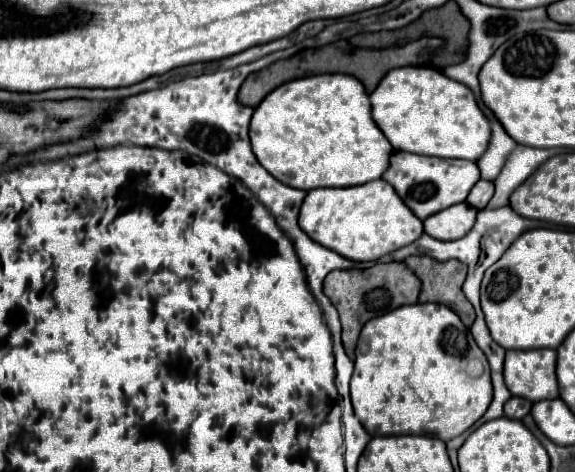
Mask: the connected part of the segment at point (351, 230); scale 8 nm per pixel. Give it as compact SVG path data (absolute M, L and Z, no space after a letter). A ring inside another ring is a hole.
M383 179L357 187L309 191L301 205L299 225L311 239L351 261L379 259L423 235L423 221L419 221L403 201L399 201L395 189L391 189Z

